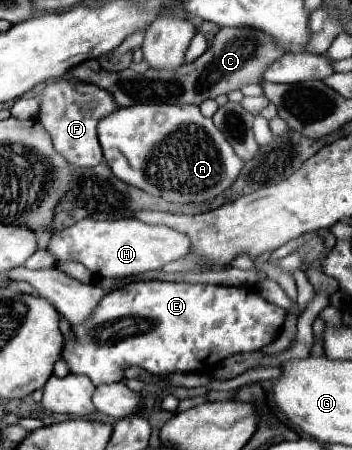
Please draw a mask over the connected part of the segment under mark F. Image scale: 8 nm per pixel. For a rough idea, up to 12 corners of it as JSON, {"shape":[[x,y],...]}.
{"shape":[[47,81],[39,121],[75,167],[103,161],[97,123],[117,109],[107,89]]}

